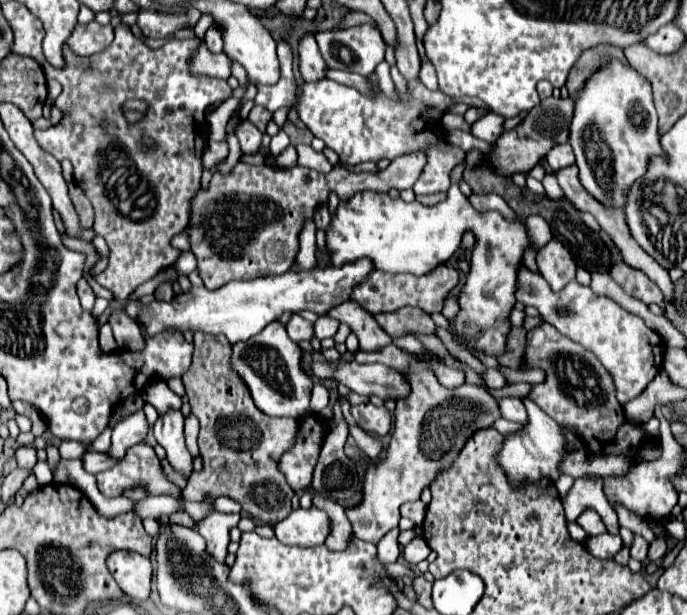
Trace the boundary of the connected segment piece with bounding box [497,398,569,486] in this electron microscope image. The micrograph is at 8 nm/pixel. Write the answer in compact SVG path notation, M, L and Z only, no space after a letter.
M525 398L525 408L527 408L529 424L523 426L521 432L509 434L505 438L503 448L497 456L497 462L505 470L511 484L515 484L515 486L519 486L523 480L537 482L543 476L547 476L549 480L557 480L559 478L557 466L561 462L561 456L565 454L565 448L569 448L569 444L563 438L559 424L553 418L549 418L541 408L537 408L537 404L531 398Z

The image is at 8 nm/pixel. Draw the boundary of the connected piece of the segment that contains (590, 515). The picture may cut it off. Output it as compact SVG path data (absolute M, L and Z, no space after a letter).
M593 510L583 512L583 514L577 518L577 524L579 524L589 536L597 536L597 534L605 532L605 524L601 522L601 518L599 518Z

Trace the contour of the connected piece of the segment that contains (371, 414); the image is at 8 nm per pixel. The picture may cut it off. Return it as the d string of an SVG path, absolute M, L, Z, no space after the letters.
M365 402L365 404L359 404L359 406L351 406L349 412L355 418L357 426L363 428L365 432L385 436L391 428L391 416L389 416L387 408L377 408L377 406Z

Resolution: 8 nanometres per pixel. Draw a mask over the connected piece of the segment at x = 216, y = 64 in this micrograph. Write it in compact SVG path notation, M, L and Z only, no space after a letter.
M203 44L191 60L191 70L195 74L207 74L207 76L227 80L231 76L231 60L223 52L221 54L211 54L207 50L207 46Z

